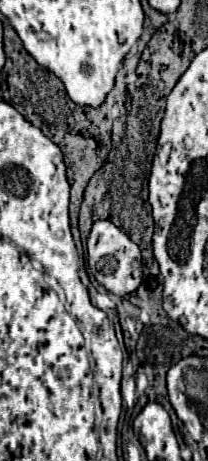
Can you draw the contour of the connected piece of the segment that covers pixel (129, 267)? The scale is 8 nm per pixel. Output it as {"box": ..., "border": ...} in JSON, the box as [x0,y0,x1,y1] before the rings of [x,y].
{"box":[87,220,143,296],"border":[[[97,220],[91,228],[89,240],[87,240],[87,260],[89,270],[95,276],[95,280],[105,286],[109,292],[117,296],[127,296],[135,292],[143,280],[143,262],[141,262],[141,250],[109,220]]]}

